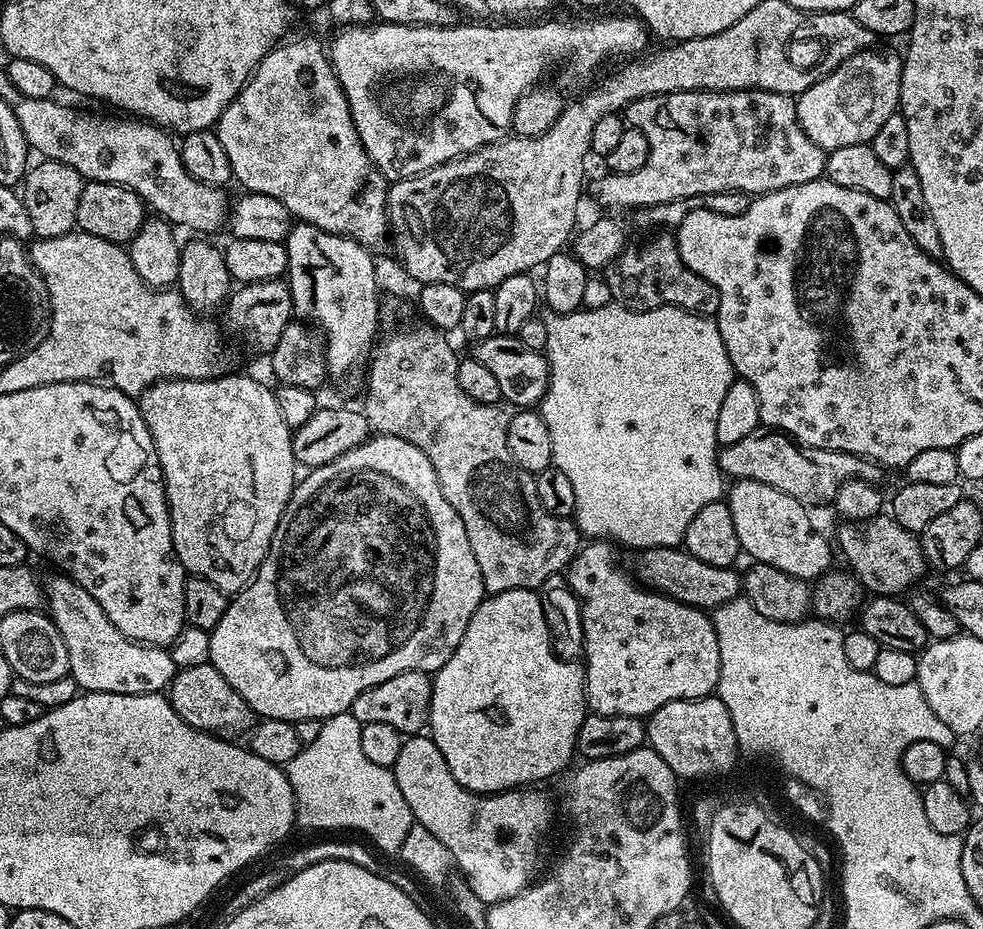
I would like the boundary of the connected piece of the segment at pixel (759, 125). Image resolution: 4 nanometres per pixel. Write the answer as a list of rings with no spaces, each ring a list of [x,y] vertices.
[[[750,88],[747,92],[671,92],[665,96],[647,96],[641,100],[632,100],[628,103],[626,120],[631,127],[637,128],[646,138],[648,157],[642,167],[630,174],[625,176],[604,174],[604,177],[597,182],[592,196],[604,208],[641,208],[641,210],[647,210],[657,208],[659,204],[673,204],[679,200],[691,201],[692,196],[706,198],[710,194],[718,194],[719,192],[747,192],[753,197],[758,197],[763,196],[765,192],[782,190],[786,186],[818,180],[824,176],[825,149],[818,147],[814,142],[810,142],[810,138],[806,138],[806,134],[796,117],[795,99],[777,92],[763,92]]]

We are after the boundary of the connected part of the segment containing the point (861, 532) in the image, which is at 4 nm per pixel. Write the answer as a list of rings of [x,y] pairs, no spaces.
[[[881,514],[863,522],[848,522],[843,527],[840,532],[840,548],[848,559],[847,567],[867,591],[869,588],[869,593],[890,597],[904,594],[900,593],[904,591],[907,593],[913,587],[911,584],[926,569],[919,539],[907,532],[891,515]]]

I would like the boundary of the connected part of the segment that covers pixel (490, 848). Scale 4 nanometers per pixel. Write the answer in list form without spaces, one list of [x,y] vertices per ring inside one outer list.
[[[412,734],[405,739],[395,766],[398,790],[406,798],[415,823],[426,826],[453,856],[460,875],[485,906],[500,904],[533,883],[540,843],[552,820],[552,804],[540,790],[509,790],[481,794],[466,790],[450,774],[442,750],[431,735]]]

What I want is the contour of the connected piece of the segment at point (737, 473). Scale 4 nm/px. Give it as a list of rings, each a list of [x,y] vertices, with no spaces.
[[[757,430],[742,438],[742,442],[723,445],[719,449],[720,471],[725,477],[732,476],[733,481],[753,480],[766,482],[774,490],[790,494],[800,504],[831,505],[836,492],[848,480],[879,481],[881,465],[863,456],[849,452],[827,452],[821,448],[805,448],[796,443],[791,436],[779,430]]]

